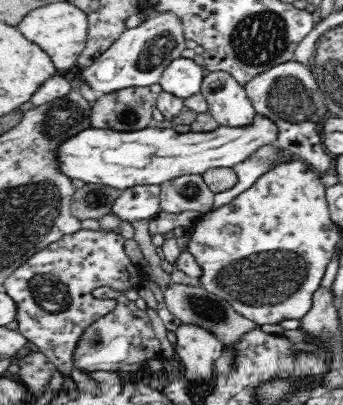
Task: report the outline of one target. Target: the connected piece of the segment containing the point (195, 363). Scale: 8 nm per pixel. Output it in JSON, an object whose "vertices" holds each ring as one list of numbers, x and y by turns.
{"vertices":[[181,323,176,329,175,353,185,368,186,382,214,377,214,363,225,345,208,329]]}

